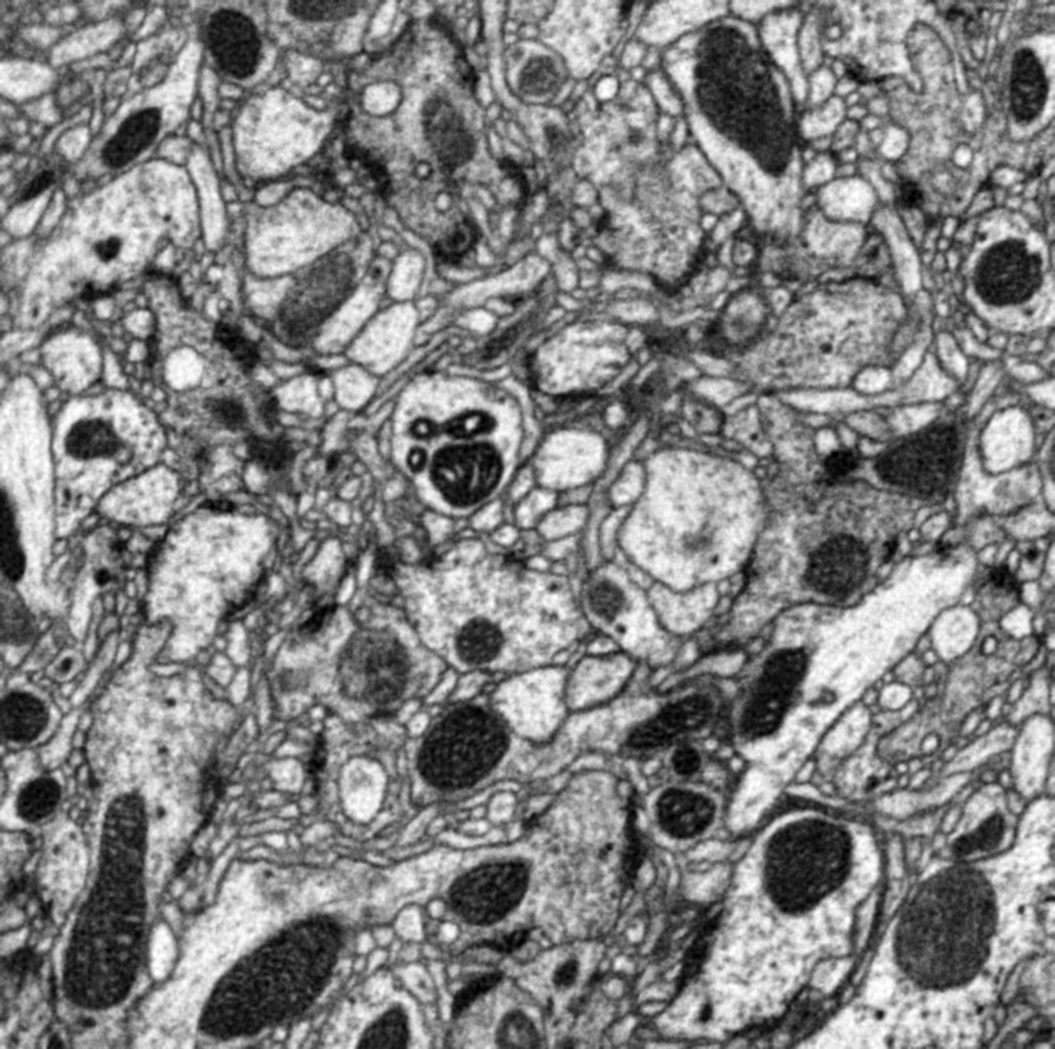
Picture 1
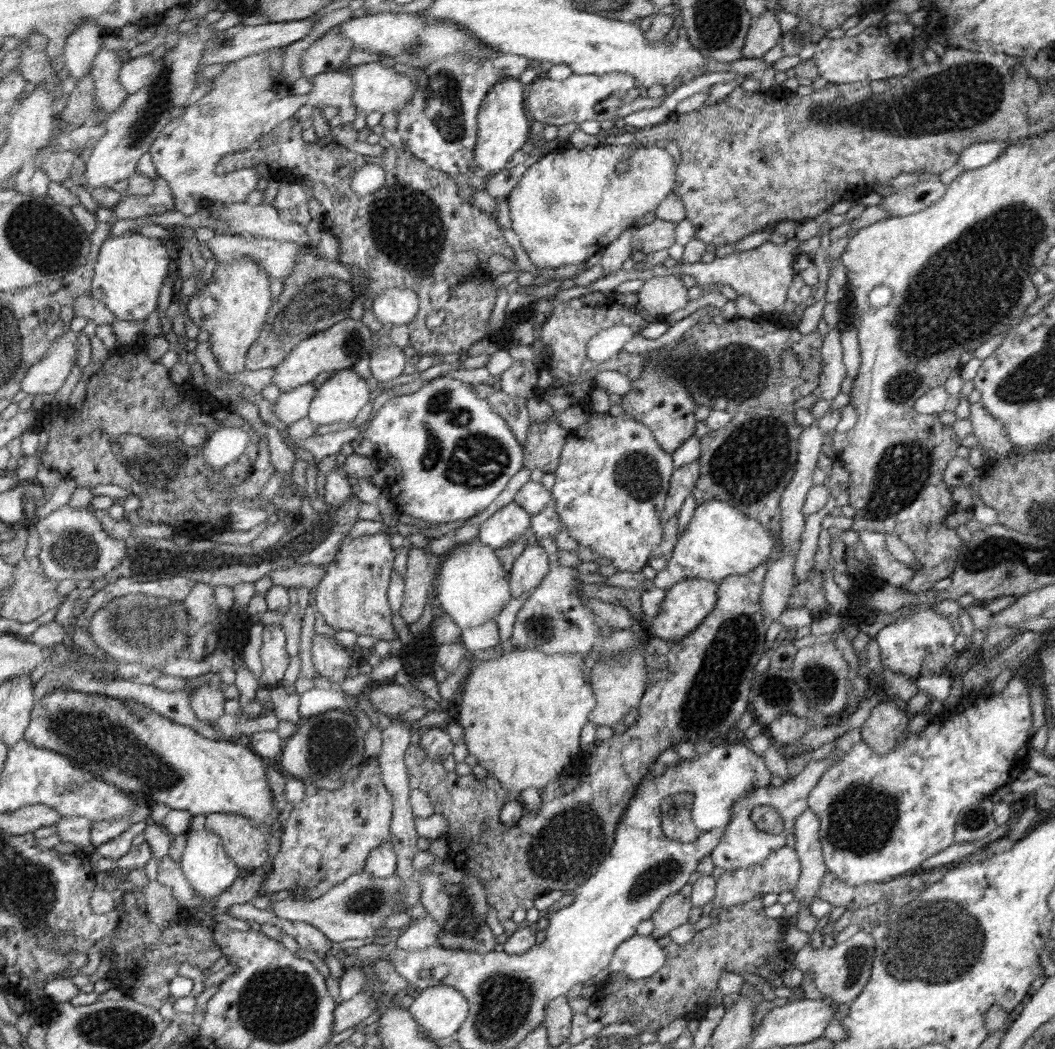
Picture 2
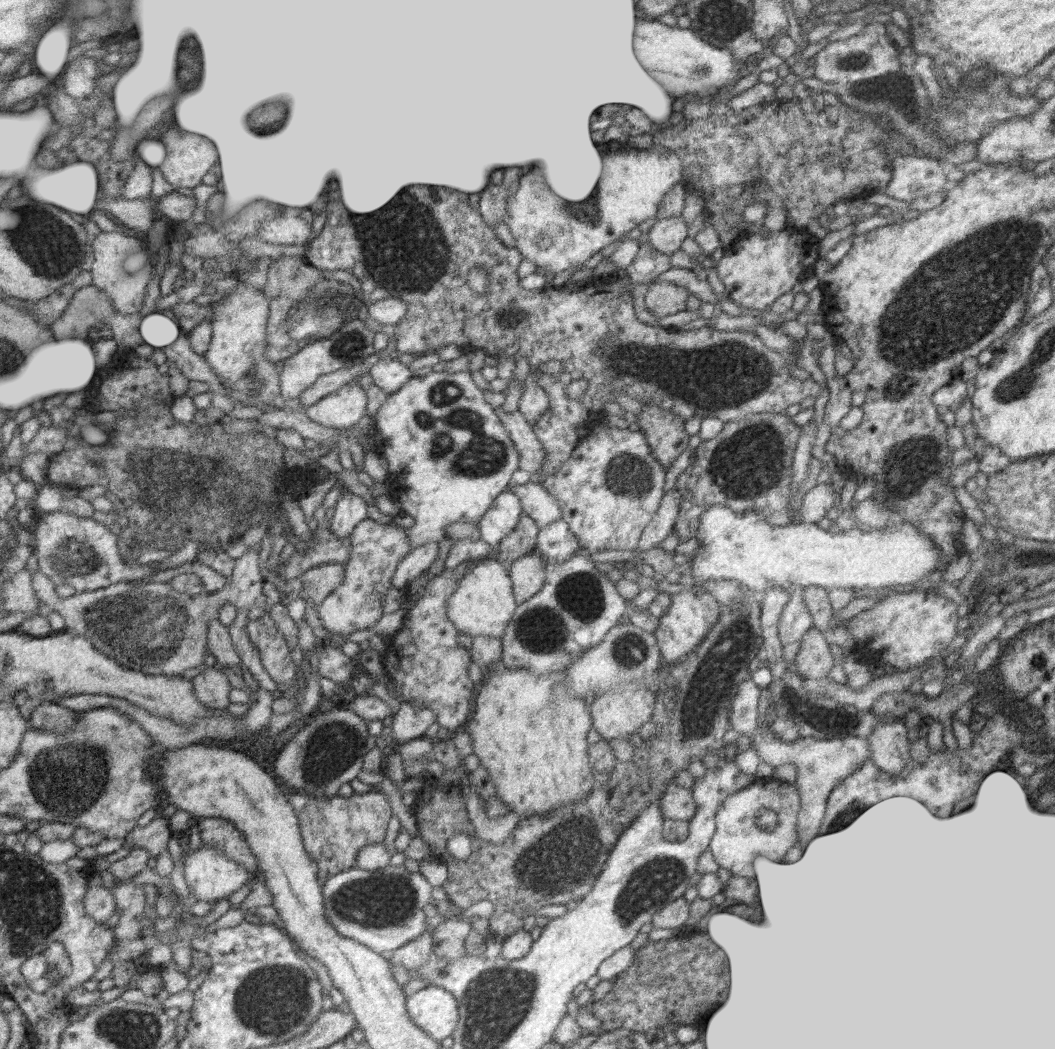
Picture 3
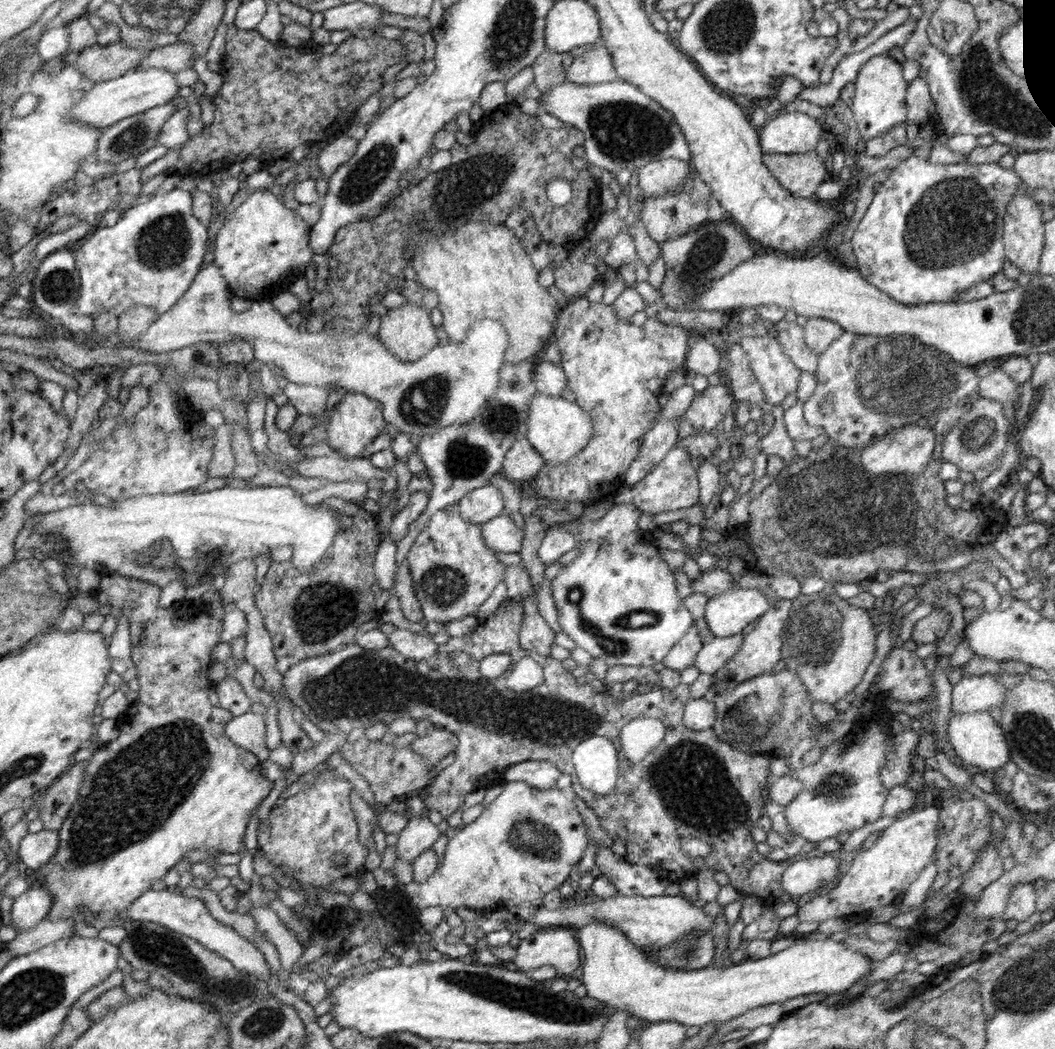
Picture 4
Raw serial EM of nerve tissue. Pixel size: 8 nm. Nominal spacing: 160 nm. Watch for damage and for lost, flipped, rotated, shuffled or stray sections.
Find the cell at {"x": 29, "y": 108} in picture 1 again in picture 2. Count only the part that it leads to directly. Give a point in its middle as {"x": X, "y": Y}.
{"x": 109, "y": 92}

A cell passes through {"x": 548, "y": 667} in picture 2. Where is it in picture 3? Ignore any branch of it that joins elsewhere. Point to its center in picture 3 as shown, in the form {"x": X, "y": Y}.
{"x": 535, "y": 746}

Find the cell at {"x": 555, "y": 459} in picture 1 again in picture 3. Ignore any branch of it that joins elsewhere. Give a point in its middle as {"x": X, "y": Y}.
{"x": 484, "y": 604}

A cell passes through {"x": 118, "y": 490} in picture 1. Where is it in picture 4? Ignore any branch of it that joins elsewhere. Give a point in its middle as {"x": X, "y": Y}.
{"x": 614, "y": 972}

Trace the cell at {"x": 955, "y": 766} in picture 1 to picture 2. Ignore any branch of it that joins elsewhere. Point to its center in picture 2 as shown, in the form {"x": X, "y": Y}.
{"x": 736, "y": 1032}

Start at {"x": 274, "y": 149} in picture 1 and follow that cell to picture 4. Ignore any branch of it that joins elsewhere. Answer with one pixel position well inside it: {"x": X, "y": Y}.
{"x": 978, "y": 740}

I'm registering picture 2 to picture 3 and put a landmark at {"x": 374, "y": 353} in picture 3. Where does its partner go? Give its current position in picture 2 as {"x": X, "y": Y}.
{"x": 374, "y": 353}

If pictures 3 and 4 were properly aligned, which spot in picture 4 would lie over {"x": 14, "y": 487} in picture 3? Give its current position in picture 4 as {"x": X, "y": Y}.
{"x": 1042, "y": 502}

